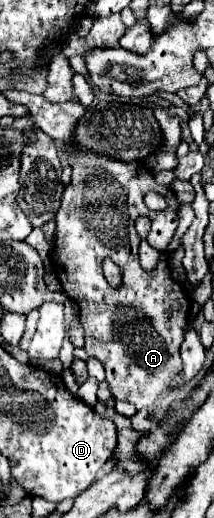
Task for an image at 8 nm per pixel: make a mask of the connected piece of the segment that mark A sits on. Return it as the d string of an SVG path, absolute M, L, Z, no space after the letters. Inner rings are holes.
M70 151L68 163L72 167L72 177L56 213L52 271L62 283L68 299L80 307L78 317L84 327L84 351L104 365L114 399L128 401L136 405L136 409L150 409L156 399L172 387L174 377L182 373L180 345L190 299L182 285L172 279L168 257L164 257L178 227L180 203L172 189L158 185L142 163L124 163L90 151ZM146 191L162 193L168 199L168 211L148 211L144 205ZM142 215L150 217L152 223L148 243L162 255L152 271L142 269L138 263L140 237L134 229L134 221ZM106 257L122 269L124 285L120 289L112 289L104 279L102 263Z

